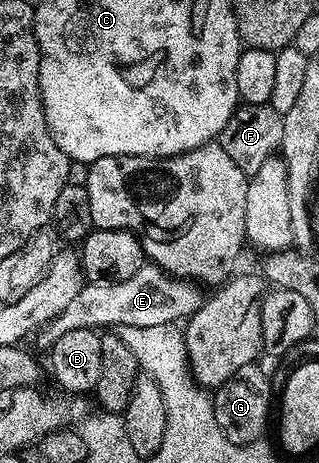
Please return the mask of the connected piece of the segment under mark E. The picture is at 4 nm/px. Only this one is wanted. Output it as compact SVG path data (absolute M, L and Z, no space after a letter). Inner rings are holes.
M143 264L136 276L128 276L128 280L119 282L86 282L76 292L68 308L57 314L40 330L36 339L42 348L49 348L64 332L77 330L98 330L99 328L152 328L152 324L177 323L189 319L203 304L203 295L198 295L199 287L189 281L175 278L160 269L157 264Z

